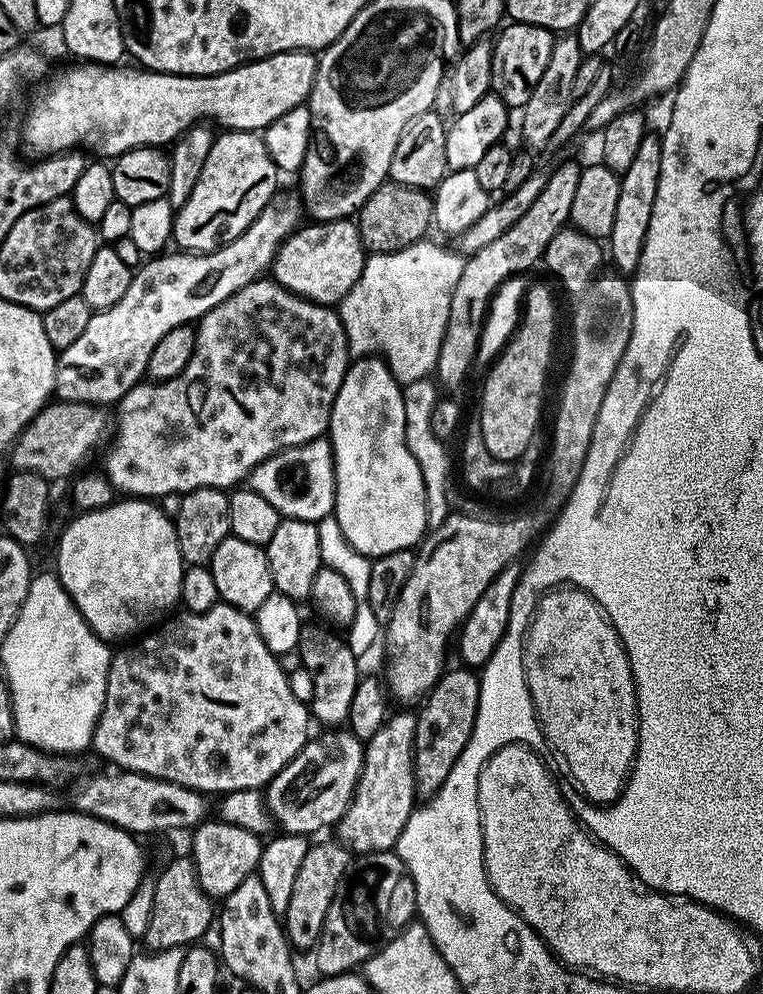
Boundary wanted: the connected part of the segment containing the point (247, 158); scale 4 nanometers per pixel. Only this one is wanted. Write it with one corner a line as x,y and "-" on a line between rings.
224,130
217,135
206,157
206,166
190,198
175,209
176,221
172,240
177,249
186,252
212,252
242,234
262,214
266,202
278,190
278,169
264,145
263,135
255,132

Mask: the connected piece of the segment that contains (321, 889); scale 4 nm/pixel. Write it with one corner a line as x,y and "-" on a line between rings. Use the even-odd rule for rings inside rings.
331,839
324,840
321,844
316,844
316,842
309,843
306,850
306,858
303,860
294,881
294,891
290,893
290,906
286,906
286,910
282,914
284,935
287,936
289,945
296,950
299,950
299,948
315,949
326,922
326,910
330,910
330,902
334,902
334,894
354,859
353,853
345,844
341,844
339,839

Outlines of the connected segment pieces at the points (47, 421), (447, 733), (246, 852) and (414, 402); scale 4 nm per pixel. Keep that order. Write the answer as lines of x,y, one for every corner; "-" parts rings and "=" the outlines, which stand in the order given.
57,399
45,404
44,409
24,427
12,445
11,467
18,472
33,472
49,482
67,481
81,471
79,468
96,451
99,453
105,447
104,439
110,436
110,416
104,412
107,411
101,405
86,402
=
467,666
449,667
439,682
432,687
416,717
416,733
412,747
412,773
416,779
416,794
420,798
431,798
446,782
454,762
462,754
478,714
480,701
480,678
=
208,818
204,823
196,825
191,836
190,855
196,867
198,882
207,896
229,896
238,890
238,886
242,886
246,877
253,875
260,867
261,837
250,834
250,830
242,830
242,826
230,826
219,818
=
425,378
415,380
403,385
404,405
406,406
406,443
410,454
414,454
414,462
418,462
418,470
422,470
422,482
426,490
426,518
428,519
429,529
442,526
442,522
450,515
446,504
445,487
450,481
448,474
448,452
445,441
434,436
430,430
430,414
433,413
438,401
436,394
438,384
435,379

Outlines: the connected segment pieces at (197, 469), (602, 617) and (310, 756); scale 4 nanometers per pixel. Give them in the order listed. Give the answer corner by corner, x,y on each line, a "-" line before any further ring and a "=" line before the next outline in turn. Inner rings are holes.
271,278
255,280
250,286
238,290
226,302
214,306
214,310
198,321
196,328
196,349
182,374
169,380
141,382
131,388
115,405
114,440
116,445
103,453
103,475
108,477
113,489
128,498
163,498
166,494
186,493
199,488
222,488
232,490
241,482
247,481
248,475
266,458
284,448
293,448
311,440
319,440
328,431
330,414
334,406
334,398
338,398
338,390
342,386
342,378
350,363
346,330
340,321
340,313
335,307
327,304
315,304
312,300
304,300
286,290
=
560,586
541,595
536,613
532,615
532,622
528,625
528,634
524,642
524,673
532,705
540,722
541,732
550,734
550,738
556,742
556,746
560,746
564,750
564,754
568,756
568,760
572,764
576,778
582,780
582,784
590,796
594,796
598,800
617,799
623,792
625,784
628,783
628,774
631,771
632,763
636,761
636,683
632,677
628,655
622,646
620,636
614,630
612,623
608,621
608,616
600,609
600,603
593,596
589,596
580,588
571,586
=
324,730
320,737
309,739
303,750
293,758
273,780
266,785
266,811
285,833
294,836
311,837
312,832
323,828
331,829
340,823
342,814
352,801
356,792
358,778
364,769
364,744
351,730

